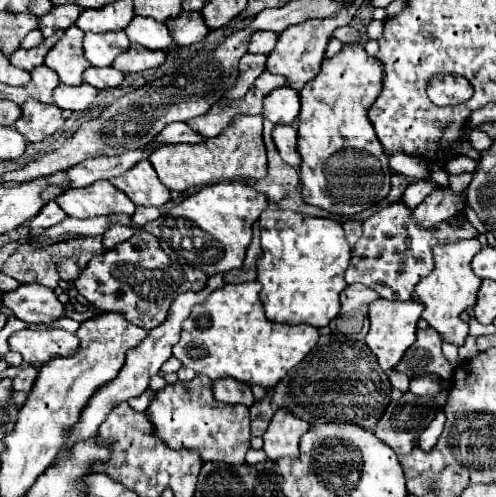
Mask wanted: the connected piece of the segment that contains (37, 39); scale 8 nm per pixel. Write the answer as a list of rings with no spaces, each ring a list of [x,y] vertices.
[[[33,29],[33,31],[29,31],[29,33],[27,33],[27,37],[23,37],[23,39],[21,39],[21,47],[31,49],[31,47],[37,47],[41,41],[43,41],[41,31],[39,31],[39,29]]]

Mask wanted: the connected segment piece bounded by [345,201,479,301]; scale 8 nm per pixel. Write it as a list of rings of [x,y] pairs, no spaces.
[[[401,201],[379,209],[375,215],[361,223],[363,235],[353,249],[349,269],[345,271],[347,283],[363,283],[377,291],[381,299],[387,301],[409,301],[415,285],[433,271],[433,245],[441,241],[461,241],[479,237],[479,231],[469,223],[465,213],[449,217],[437,225],[437,229],[421,229],[413,221],[413,211],[405,209]]]

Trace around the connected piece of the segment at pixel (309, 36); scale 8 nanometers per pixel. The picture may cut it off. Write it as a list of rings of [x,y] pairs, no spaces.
[[[349,5],[349,9],[343,9],[341,13],[335,13],[333,17],[327,17],[327,19],[309,19],[309,21],[291,25],[289,29],[285,29],[279,35],[279,41],[277,41],[273,53],[269,53],[269,57],[267,57],[265,69],[269,73],[283,75],[291,87],[305,85],[307,81],[317,77],[317,73],[321,69],[321,61],[325,59],[325,47],[329,43],[329,37],[333,33],[333,29],[349,25],[349,21],[353,19],[355,13],[357,13],[357,9],[353,5]]]

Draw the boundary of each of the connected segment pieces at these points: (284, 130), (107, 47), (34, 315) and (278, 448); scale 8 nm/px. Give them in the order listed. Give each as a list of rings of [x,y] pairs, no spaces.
[[[275,125],[273,129],[273,141],[277,145],[277,151],[281,159],[293,167],[299,165],[301,157],[297,153],[297,131],[291,125]]]
[[[125,31],[117,33],[85,33],[83,55],[93,67],[109,67],[115,57],[129,49]]]
[[[25,283],[13,291],[7,291],[3,305],[11,309],[17,319],[27,323],[41,323],[47,327],[51,327],[65,313],[63,303],[57,299],[53,289],[37,283]]]
[[[279,409],[269,429],[263,435],[263,451],[271,461],[277,461],[279,457],[297,457],[299,455],[299,439],[303,433],[307,433],[309,423],[287,413],[285,409]]]

